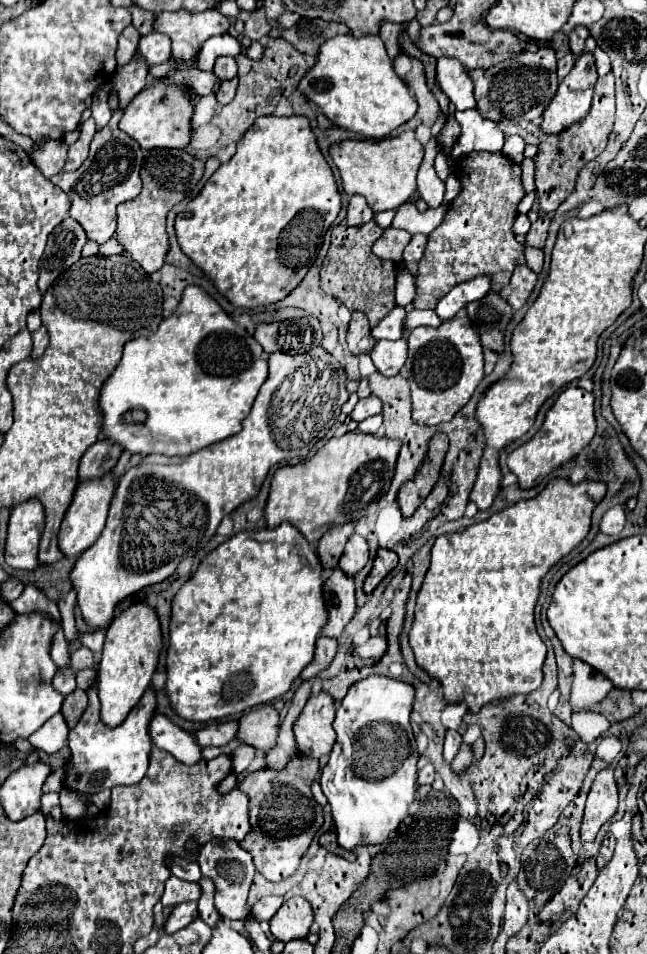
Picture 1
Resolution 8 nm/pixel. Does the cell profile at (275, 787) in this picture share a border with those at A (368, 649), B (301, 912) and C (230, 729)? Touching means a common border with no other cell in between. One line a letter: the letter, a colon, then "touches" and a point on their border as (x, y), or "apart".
A: apart
B: apart
C: apart

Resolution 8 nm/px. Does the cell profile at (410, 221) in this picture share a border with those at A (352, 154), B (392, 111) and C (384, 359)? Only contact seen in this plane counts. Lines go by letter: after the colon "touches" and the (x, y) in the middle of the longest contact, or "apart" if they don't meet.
A: touches (403, 203)
B: apart
C: apart

